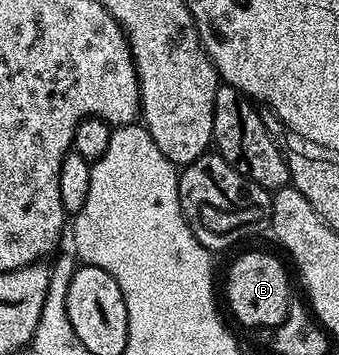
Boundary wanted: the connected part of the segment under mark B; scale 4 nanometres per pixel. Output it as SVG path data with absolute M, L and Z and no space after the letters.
M244 253L228 269L228 305L233 315L252 329L268 331L281 325L293 297L288 286L288 273L272 253Z

